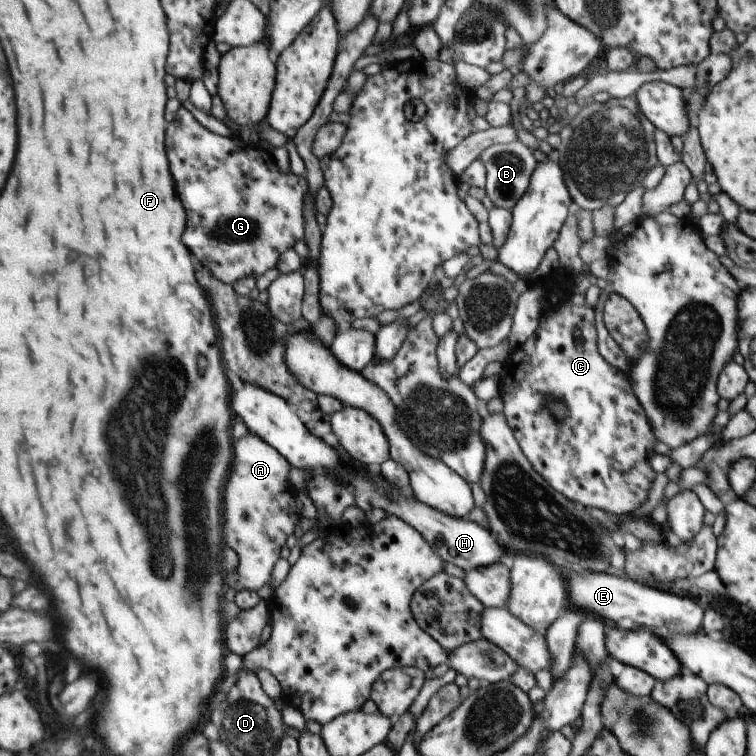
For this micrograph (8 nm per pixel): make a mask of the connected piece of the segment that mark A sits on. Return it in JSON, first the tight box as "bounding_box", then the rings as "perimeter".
{"bounding_box":[225,433,299,593],"perimeter":[[[249,433],[234,444],[235,466],[225,488],[225,542],[240,558],[238,568],[228,572],[227,585],[236,592],[250,590],[262,593],[269,580],[273,564],[279,560],[279,550],[287,536],[293,534],[299,518],[297,505],[287,484],[289,464],[265,439]]]}

